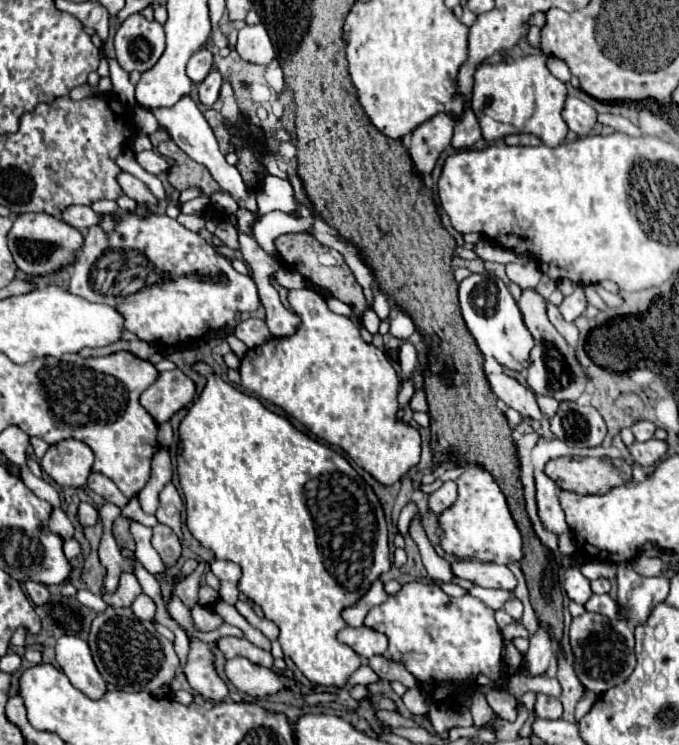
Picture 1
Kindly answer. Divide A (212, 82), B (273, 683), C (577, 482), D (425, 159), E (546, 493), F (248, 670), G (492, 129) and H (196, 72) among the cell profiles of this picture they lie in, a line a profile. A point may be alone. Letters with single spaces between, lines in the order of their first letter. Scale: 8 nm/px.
A
B F
C
D
E
G
H

